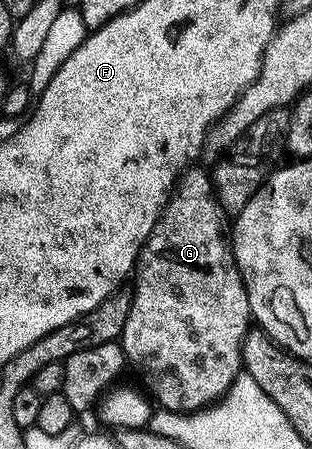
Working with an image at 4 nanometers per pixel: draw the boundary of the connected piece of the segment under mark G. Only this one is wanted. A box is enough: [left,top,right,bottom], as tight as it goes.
[121,169,253,415]

